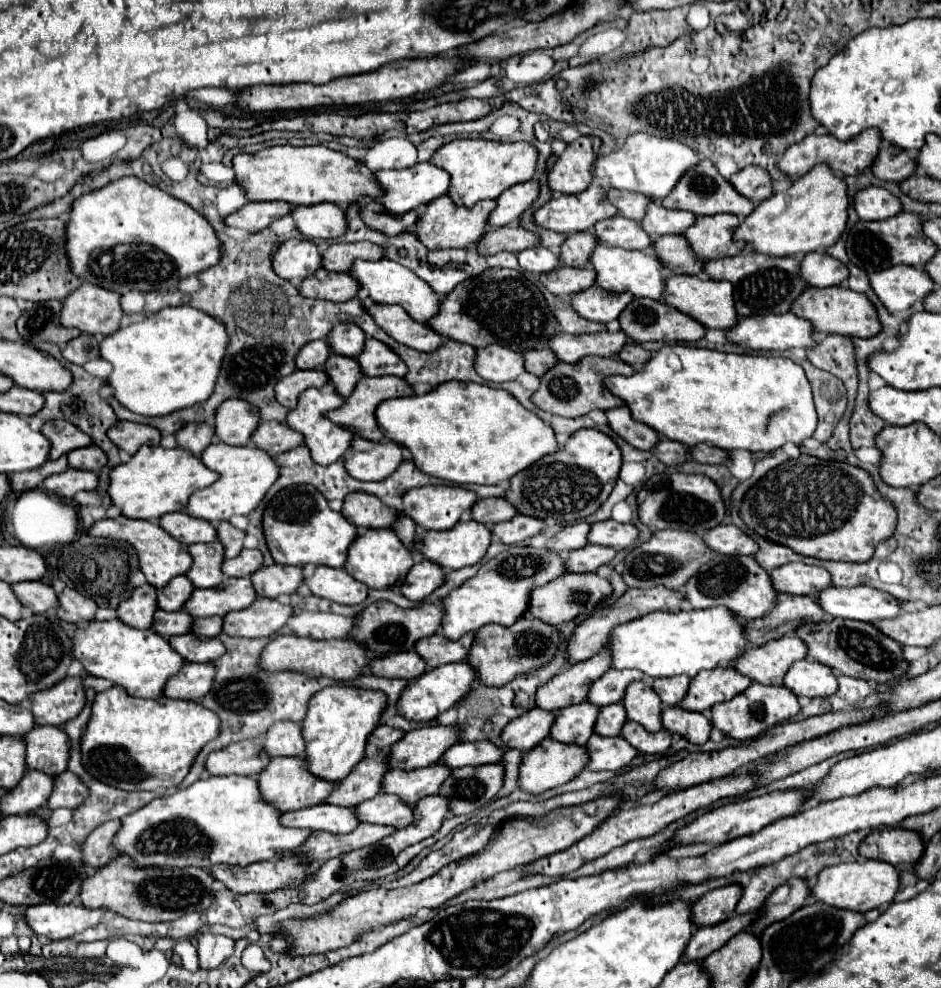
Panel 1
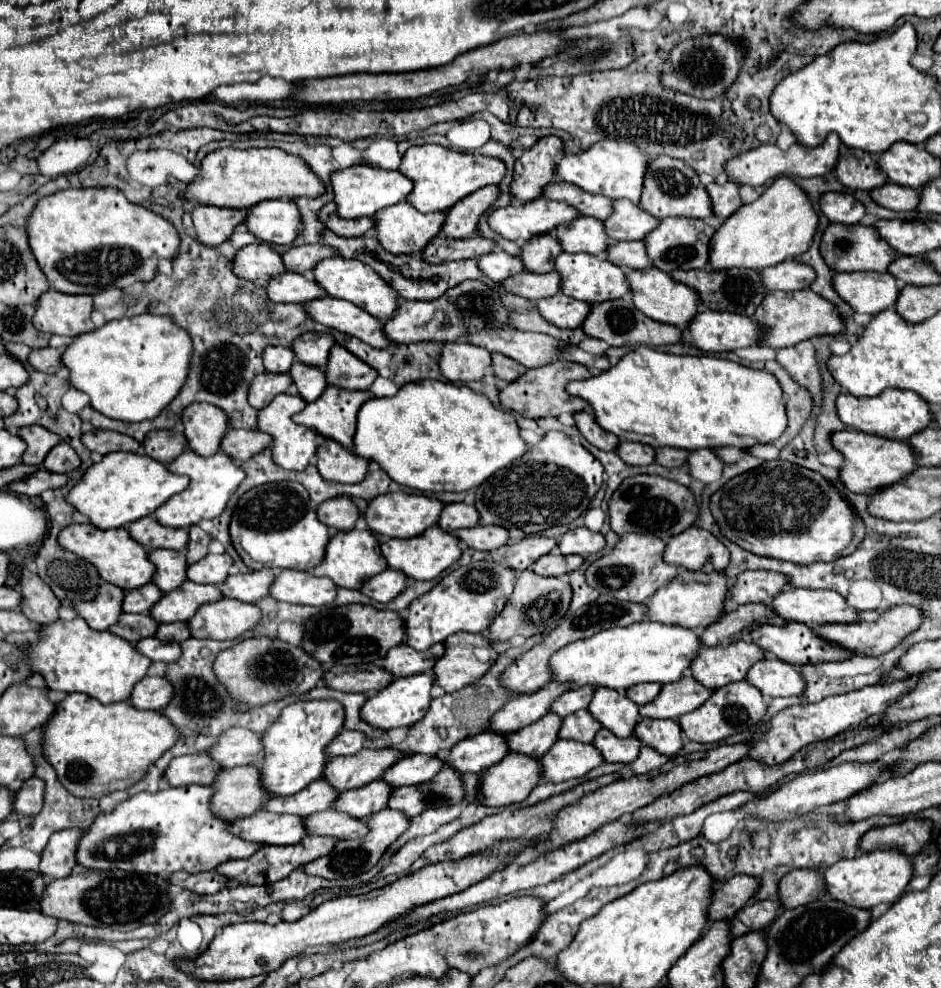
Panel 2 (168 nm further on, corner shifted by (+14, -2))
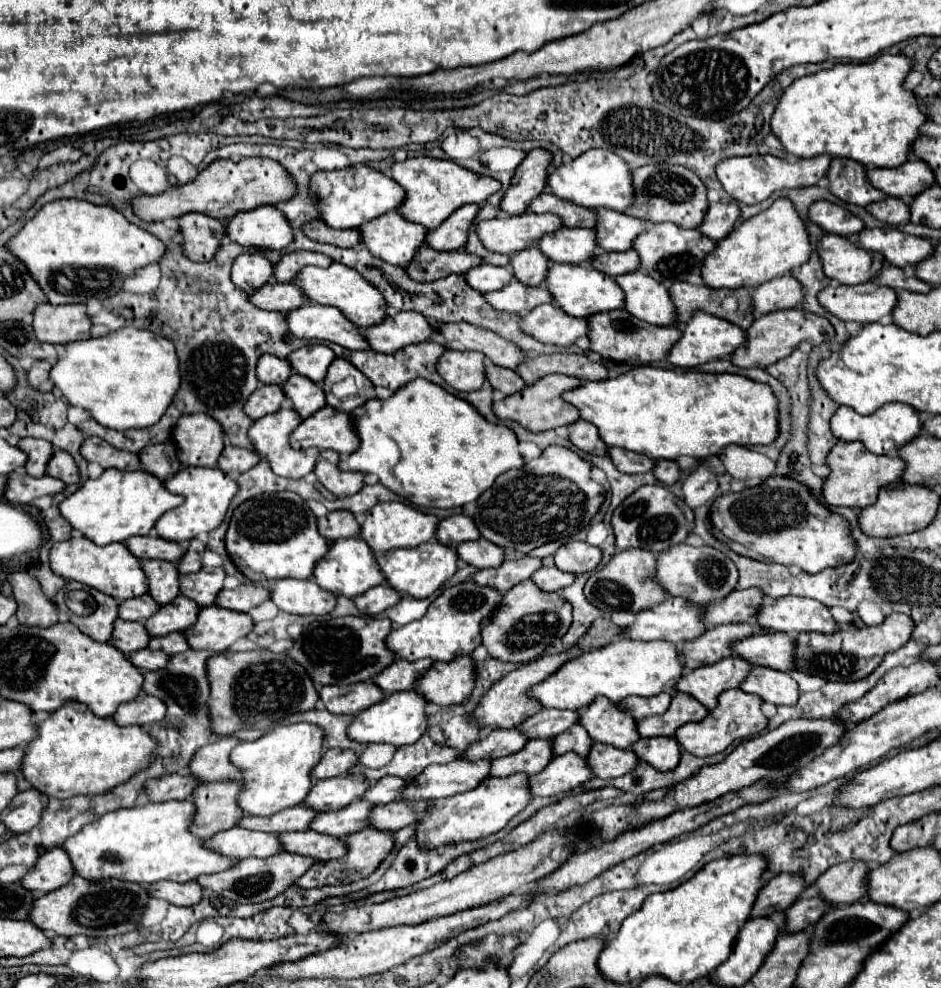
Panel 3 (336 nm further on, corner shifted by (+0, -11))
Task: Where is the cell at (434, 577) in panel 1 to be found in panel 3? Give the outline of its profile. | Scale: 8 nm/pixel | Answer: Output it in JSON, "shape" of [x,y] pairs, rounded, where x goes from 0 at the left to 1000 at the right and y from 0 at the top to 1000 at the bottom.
{"shape":[[[402,592],[391,596],[389,600],[376,604],[376,612],[385,622],[402,622],[406,618],[410,618],[412,614],[421,612],[425,606],[425,600],[419,600],[419,596],[414,596],[412,592]]]}

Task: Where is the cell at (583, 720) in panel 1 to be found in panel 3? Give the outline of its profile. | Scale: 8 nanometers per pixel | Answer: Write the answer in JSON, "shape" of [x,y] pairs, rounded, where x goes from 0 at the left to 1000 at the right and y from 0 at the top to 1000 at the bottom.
{"shape":[[[565,748],[550,762],[533,766],[529,770],[523,770],[521,784],[523,786],[540,786],[546,782],[570,784],[578,778],[578,774],[582,774],[584,768],[587,768],[587,750]]]}

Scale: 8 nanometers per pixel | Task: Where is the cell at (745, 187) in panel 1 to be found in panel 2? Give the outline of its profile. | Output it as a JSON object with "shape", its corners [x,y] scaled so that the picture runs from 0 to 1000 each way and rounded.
{"shape":[[[774,182],[772,186],[752,186],[750,188],[755,200],[757,200],[757,211],[759,211],[759,217],[767,219],[767,221],[774,221],[778,219],[786,209],[789,209],[789,202],[786,202],[786,186],[778,186],[778,182]]]}

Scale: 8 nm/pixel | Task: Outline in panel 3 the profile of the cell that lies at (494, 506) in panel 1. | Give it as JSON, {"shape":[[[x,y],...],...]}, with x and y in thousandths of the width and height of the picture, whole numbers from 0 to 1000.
{"shape":[[[480,521],[476,525],[470,525],[463,535],[463,546],[474,554],[485,554],[493,548],[504,548],[510,544],[502,523],[495,521]]]}

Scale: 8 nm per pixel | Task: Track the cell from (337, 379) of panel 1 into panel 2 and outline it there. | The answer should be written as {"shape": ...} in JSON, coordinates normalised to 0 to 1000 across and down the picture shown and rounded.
{"shape":[[[312,366],[308,372],[308,381],[312,383],[317,397],[325,407],[338,405],[340,397],[344,397],[344,393],[349,391],[349,387],[344,385],[344,372],[329,372],[327,368]]]}

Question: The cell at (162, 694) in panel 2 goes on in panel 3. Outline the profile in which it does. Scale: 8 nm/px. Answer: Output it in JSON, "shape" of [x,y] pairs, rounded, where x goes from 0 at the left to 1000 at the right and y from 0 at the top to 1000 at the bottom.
{"shape":[[[153,703],[149,707],[130,712],[128,718],[123,718],[123,722],[119,724],[119,728],[123,730],[123,734],[162,734],[172,730],[172,724],[176,722],[176,714],[172,710],[168,710],[168,705],[159,705]]]}

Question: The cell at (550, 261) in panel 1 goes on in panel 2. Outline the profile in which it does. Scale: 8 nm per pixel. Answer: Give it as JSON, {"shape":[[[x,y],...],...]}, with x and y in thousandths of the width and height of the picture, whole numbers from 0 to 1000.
{"shape":[[[523,253],[521,257],[514,257],[508,263],[508,269],[519,281],[523,281],[527,285],[533,285],[540,279],[553,277],[557,273],[557,267],[553,267],[553,261],[542,259],[536,253]]]}

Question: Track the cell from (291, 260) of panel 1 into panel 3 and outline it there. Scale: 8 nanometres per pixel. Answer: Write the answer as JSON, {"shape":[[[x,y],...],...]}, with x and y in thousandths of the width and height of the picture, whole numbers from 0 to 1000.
{"shape":[[[259,256],[247,268],[247,286],[264,297],[266,293],[283,288],[283,284],[289,280],[289,272],[289,266],[278,258]]]}

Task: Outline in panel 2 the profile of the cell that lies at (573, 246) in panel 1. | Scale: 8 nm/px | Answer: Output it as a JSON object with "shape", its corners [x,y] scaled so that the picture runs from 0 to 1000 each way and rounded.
{"shape":[[[576,237],[557,247],[553,261],[561,275],[578,277],[589,273],[589,263],[591,259],[595,259],[595,255],[599,255],[595,251],[595,245],[587,237]]]}

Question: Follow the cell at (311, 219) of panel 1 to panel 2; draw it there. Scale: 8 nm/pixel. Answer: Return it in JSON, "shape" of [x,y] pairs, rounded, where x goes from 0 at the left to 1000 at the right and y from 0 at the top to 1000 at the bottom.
{"shape":[[[283,202],[264,215],[261,229],[285,247],[310,247],[319,237],[321,223],[312,202]]]}

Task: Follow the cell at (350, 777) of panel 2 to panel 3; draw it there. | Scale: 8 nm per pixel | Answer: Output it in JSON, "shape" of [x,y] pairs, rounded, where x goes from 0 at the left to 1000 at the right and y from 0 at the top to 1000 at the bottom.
{"shape":[[[380,782],[344,788],[334,793],[334,799],[329,799],[329,805],[325,805],[325,811],[321,811],[321,815],[336,819],[336,823],[359,821],[383,809],[389,799],[391,790]]]}

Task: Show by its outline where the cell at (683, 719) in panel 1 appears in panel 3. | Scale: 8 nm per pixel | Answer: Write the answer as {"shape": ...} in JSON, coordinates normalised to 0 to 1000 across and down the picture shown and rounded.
{"shape":[[[716,746],[678,748],[672,754],[674,764],[699,780],[714,780],[723,770],[723,754]]]}

